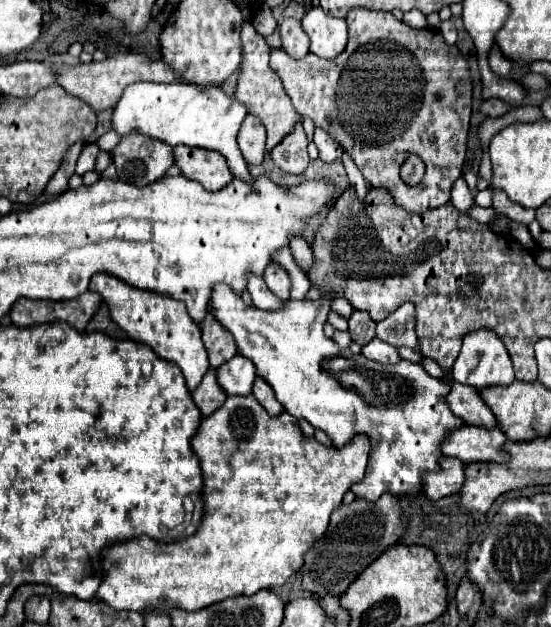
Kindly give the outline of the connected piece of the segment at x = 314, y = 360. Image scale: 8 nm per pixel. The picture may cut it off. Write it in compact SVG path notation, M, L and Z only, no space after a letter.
M215 285L213 295L211 295L211 307L213 307L213 311L215 311L215 317L217 317L217 319L221 321L221 325L233 335L239 353L255 363L257 375L261 375L261 377L273 387L273 391L275 391L275 395L277 395L277 401L285 407L285 411L287 411L289 415L293 415L293 417L297 417L297 419L307 419L313 427L323 429L337 447L345 445L345 441L349 441L355 433L367 433L367 435L369 435L369 439L371 439L369 469L367 469L367 473L365 473L365 479L363 479L361 483L353 485L351 491L353 491L359 499L365 499L367 503L377 503L383 493L391 493L391 495L395 495L395 499L407 499L409 503L413 503L413 501L423 493L423 475L441 471L439 459L441 459L441 455L443 455L443 451L441 451L443 441L445 441L455 429L461 429L461 427L465 425L465 421L463 421L461 417L457 417L457 415L451 411L449 403L447 403L447 395L449 395L449 391L451 391L451 381L445 383L443 379L435 379L435 377L431 377L431 375L423 369L421 363L411 363L411 361L405 361L405 359L401 359L401 361L395 363L395 365L377 365L375 361L365 359L365 361L363 361L363 367L357 365L357 367L351 369L351 373L349 373L349 371L347 371L347 373L337 373L337 371L333 371L333 369L331 369L331 361L333 361L333 359L337 359L337 357L341 357L341 359L351 359L351 357L353 357L353 353L351 353L349 349L341 349L335 341L331 341L331 339L325 337L325 333L323 333L323 325L325 325L325 321L327 321L327 313L329 313L333 301L335 301L335 299L333 299L331 295L325 295L325 297L319 299L319 301L297 301L297 299L291 299L291 301L285 305L285 309L279 309L279 311L261 311L261 309L255 309L253 305L245 305L245 303L241 301L241 297L239 297L237 293L233 293L231 287L227 287L227 285Z

